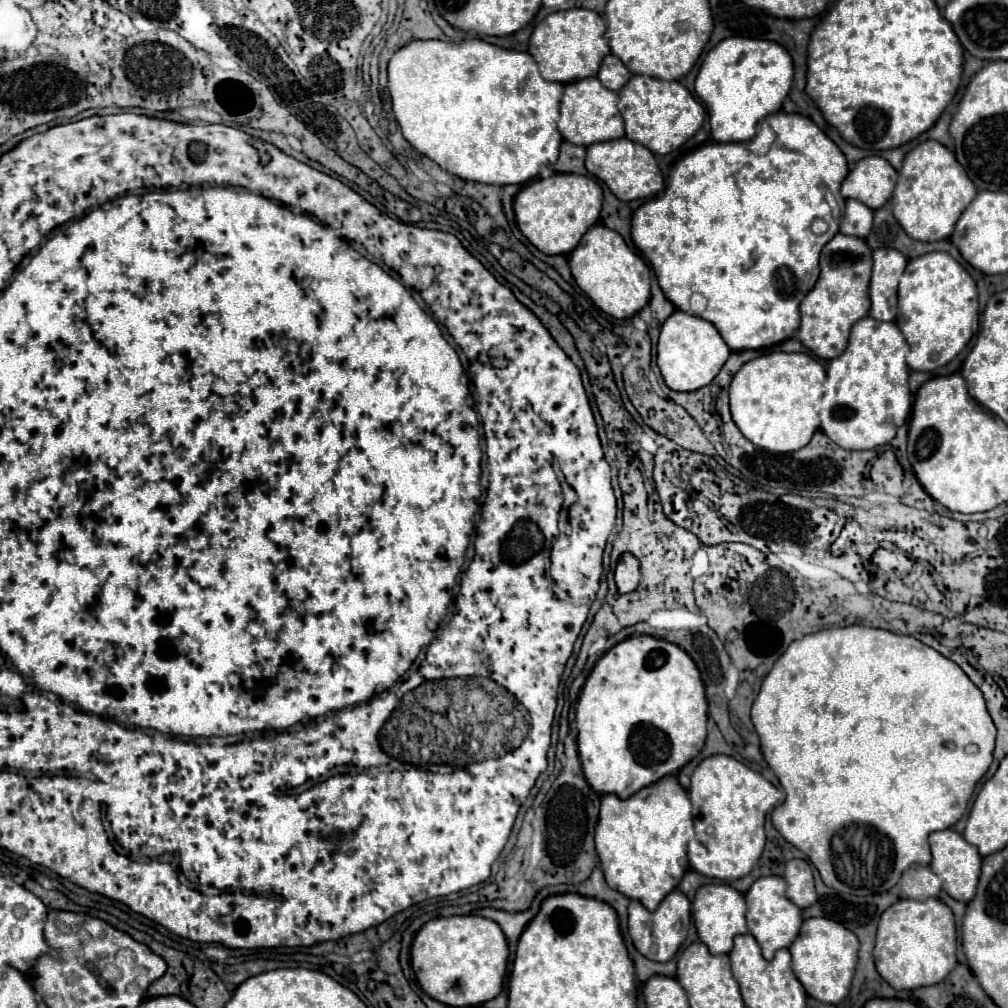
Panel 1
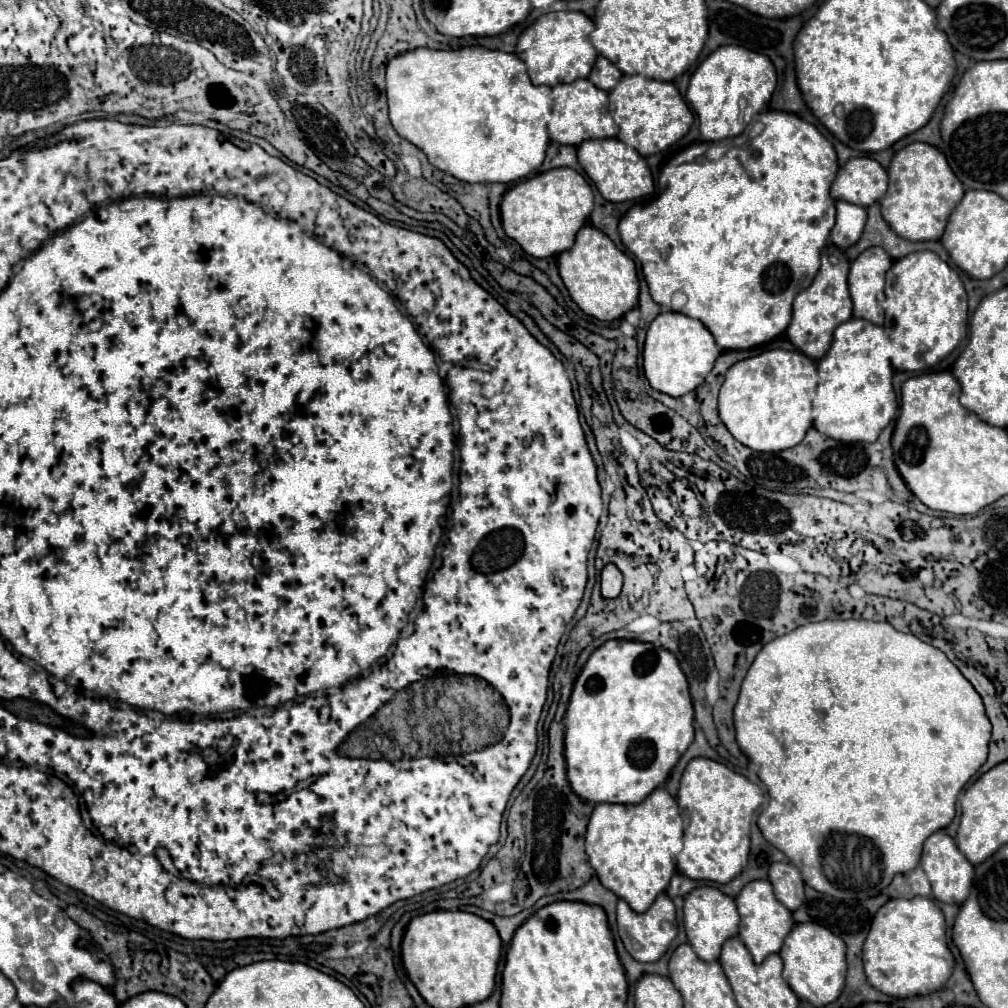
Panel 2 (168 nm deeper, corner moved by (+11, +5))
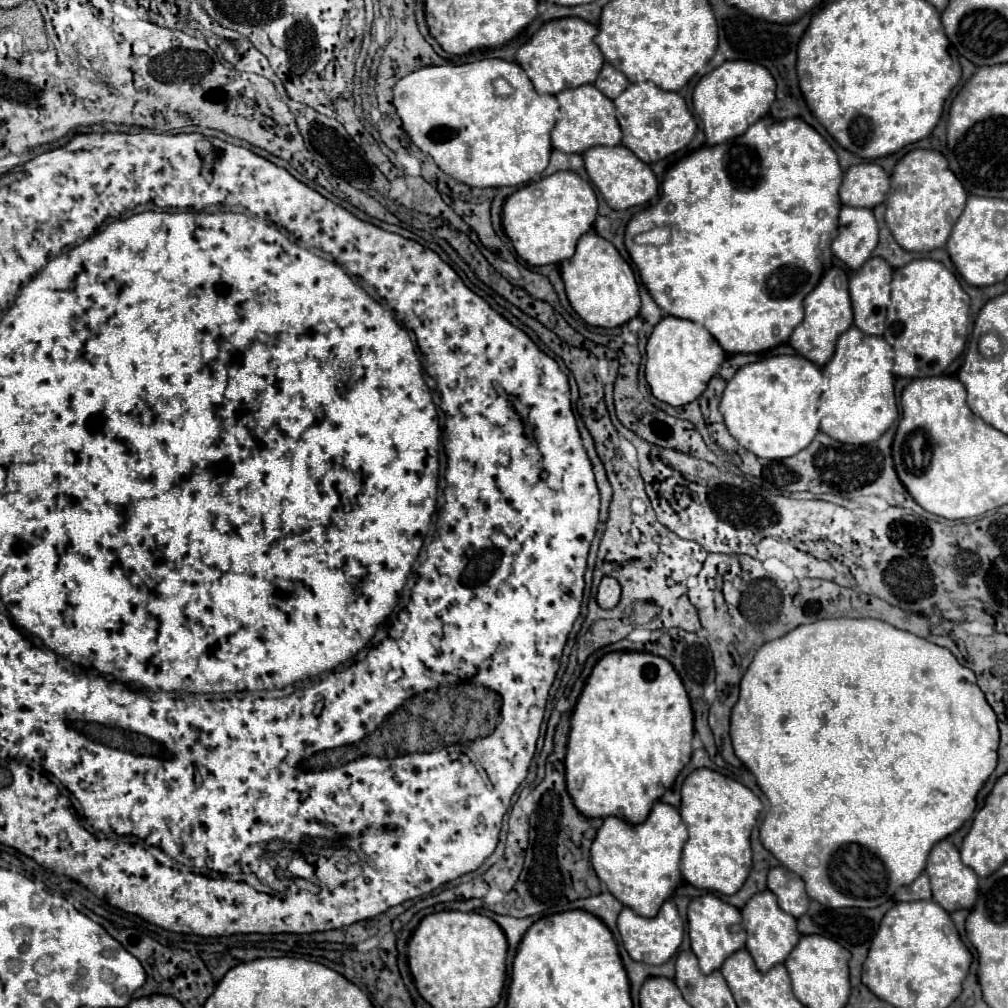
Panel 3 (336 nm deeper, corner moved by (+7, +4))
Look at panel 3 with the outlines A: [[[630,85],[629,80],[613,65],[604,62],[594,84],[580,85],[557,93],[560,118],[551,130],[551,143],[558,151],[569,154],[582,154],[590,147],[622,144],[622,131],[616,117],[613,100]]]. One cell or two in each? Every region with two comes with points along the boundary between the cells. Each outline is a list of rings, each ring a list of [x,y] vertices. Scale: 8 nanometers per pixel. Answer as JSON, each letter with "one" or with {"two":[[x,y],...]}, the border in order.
{"A":{"two":[[594,83],[603,93],[612,100]]}}

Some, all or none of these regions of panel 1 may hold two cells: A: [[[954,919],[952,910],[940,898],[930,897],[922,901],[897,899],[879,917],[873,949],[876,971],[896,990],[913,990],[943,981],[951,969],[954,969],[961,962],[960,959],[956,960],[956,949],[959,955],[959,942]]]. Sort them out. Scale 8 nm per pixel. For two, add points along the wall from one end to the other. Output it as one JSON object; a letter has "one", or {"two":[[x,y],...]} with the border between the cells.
{"A":"one"}

